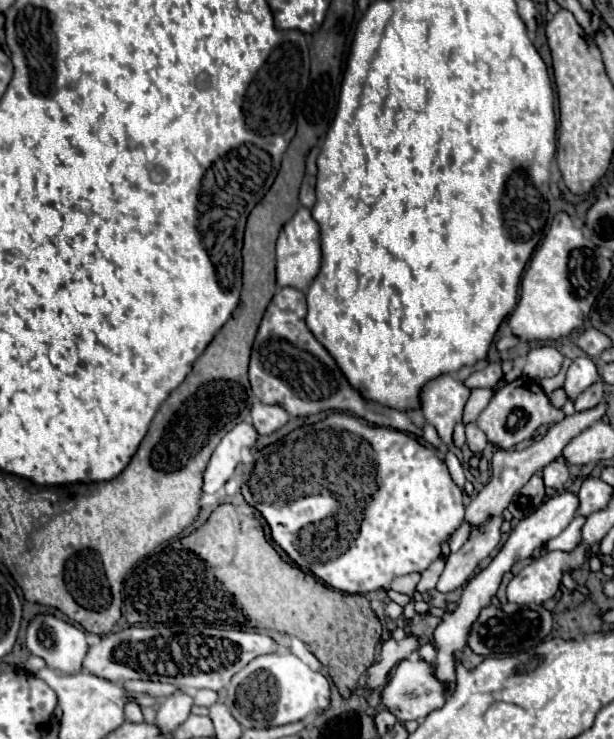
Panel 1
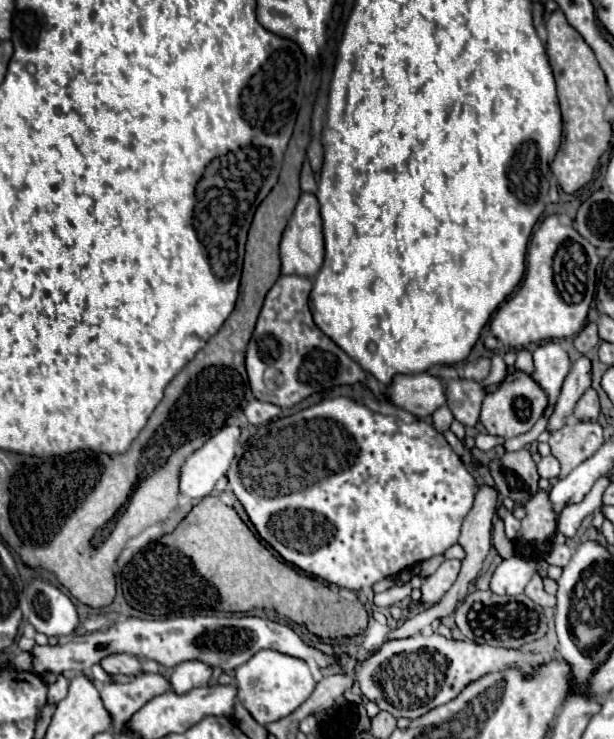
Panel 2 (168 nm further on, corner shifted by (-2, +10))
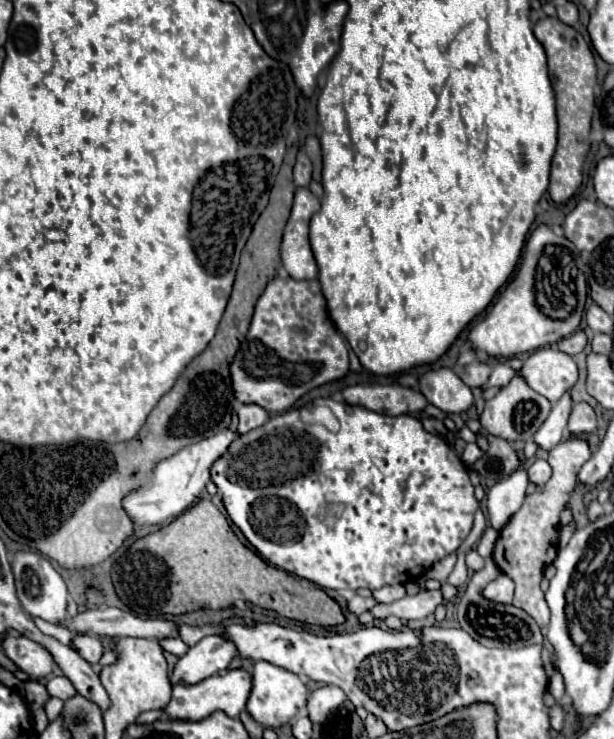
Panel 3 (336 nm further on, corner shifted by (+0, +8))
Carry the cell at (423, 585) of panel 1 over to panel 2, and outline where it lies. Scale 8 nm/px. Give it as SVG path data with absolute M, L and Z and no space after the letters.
M413 576L409 582L405 582L405 584L401 584L401 586L393 586L393 588L389 588L389 590L381 592L381 594L375 594L373 602L375 602L377 606L393 606L393 604L401 602L403 598L407 598L413 588L421 588L421 582L423 582L421 576Z

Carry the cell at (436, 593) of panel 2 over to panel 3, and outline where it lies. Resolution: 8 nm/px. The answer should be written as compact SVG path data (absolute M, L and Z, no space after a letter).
M421 590L413 598L405 596L401 600L395 600L391 604L377 604L371 614L377 620L385 620L387 616L397 616L401 620L413 620L413 618L425 618L433 614L433 610L441 604L441 590Z

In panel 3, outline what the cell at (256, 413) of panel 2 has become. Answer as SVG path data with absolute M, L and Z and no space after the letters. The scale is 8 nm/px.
M243 404L239 408L239 426L237 434L247 434L253 428L259 428L267 418L267 412L257 404Z

